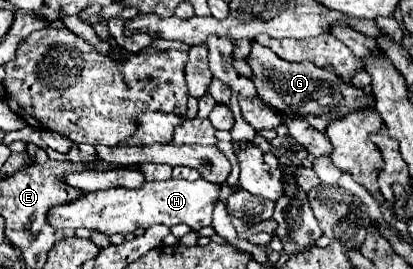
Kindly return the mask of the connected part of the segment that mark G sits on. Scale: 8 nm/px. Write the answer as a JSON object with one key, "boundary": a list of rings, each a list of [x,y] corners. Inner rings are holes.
{"boundary":[[[252,43],[252,53],[246,61],[254,71],[252,81],[258,89],[258,95],[266,103],[274,105],[276,109],[280,109],[284,115],[292,119],[312,115],[312,119],[308,121],[318,131],[324,131],[332,121],[342,119],[350,111],[374,107],[372,95],[338,79],[332,67],[316,67],[314,63],[286,63],[278,59],[268,47],[262,47],[258,43]]]}

